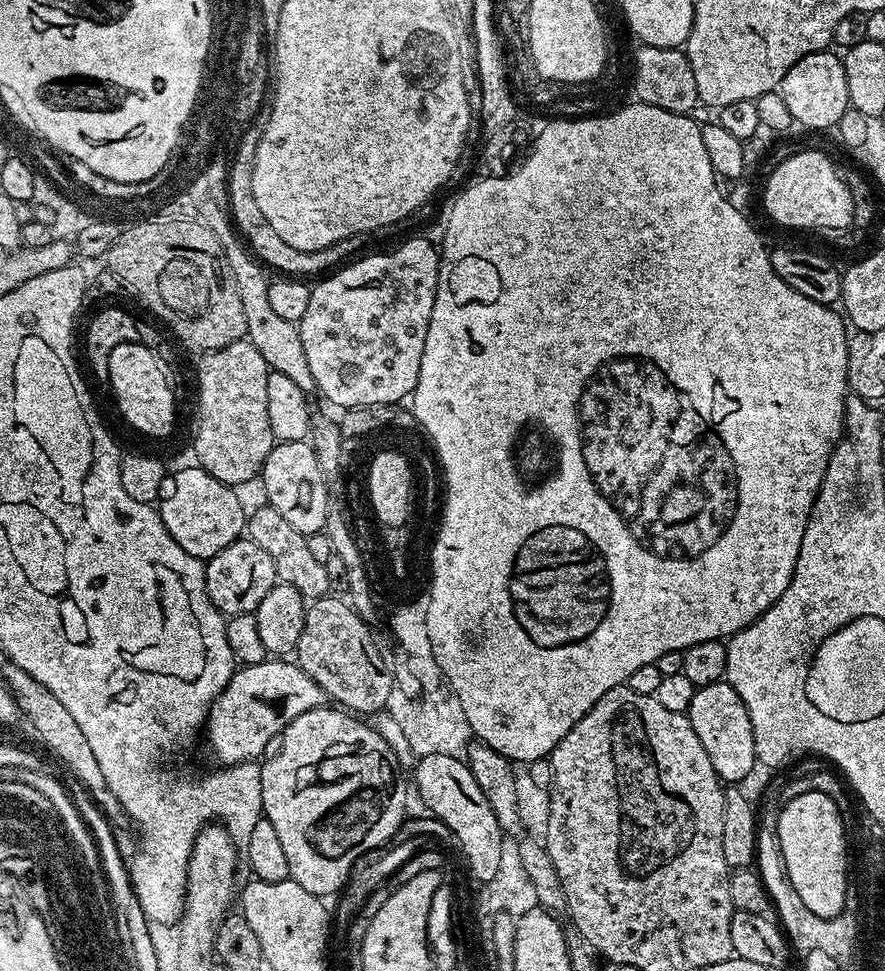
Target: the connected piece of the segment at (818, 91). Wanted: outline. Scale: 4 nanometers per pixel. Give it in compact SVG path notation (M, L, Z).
M832 50L806 54L806 58L794 62L786 78L782 78L778 90L782 98L786 98L786 106L790 109L793 121L799 127L801 124L804 128L835 129L843 112L850 107L844 61L835 54L837 55Z

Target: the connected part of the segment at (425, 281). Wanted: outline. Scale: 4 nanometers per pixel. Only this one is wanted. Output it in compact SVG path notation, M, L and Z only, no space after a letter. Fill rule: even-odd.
M408 240L401 248L377 256L361 255L316 282L321 284L311 285L310 306L306 306L306 314L302 314L298 325L302 347L306 350L310 374L314 374L315 391L337 404L337 409L374 403L399 404L407 401L416 388L440 273L437 245L428 240Z

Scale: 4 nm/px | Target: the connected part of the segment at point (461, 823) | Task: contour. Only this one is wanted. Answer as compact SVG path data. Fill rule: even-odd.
M436 753L421 756L415 761L416 792L427 811L456 835L458 848L468 859L468 868L476 880L489 882L501 875L504 863L504 840L506 833L500 828L498 818L486 794L475 781L467 763L458 757Z

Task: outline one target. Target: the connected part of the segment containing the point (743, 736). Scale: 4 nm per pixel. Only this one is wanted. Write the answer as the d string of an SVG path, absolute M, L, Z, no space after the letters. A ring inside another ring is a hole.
M726 682L711 684L705 688L697 688L694 698L690 702L686 713L689 722L694 726L694 734L698 734L698 742L702 742L702 747L710 757L710 766L714 766L717 777L725 785L736 786L752 772L752 767L757 767L756 747L754 746L754 730L750 726L750 714L738 698L738 694Z

